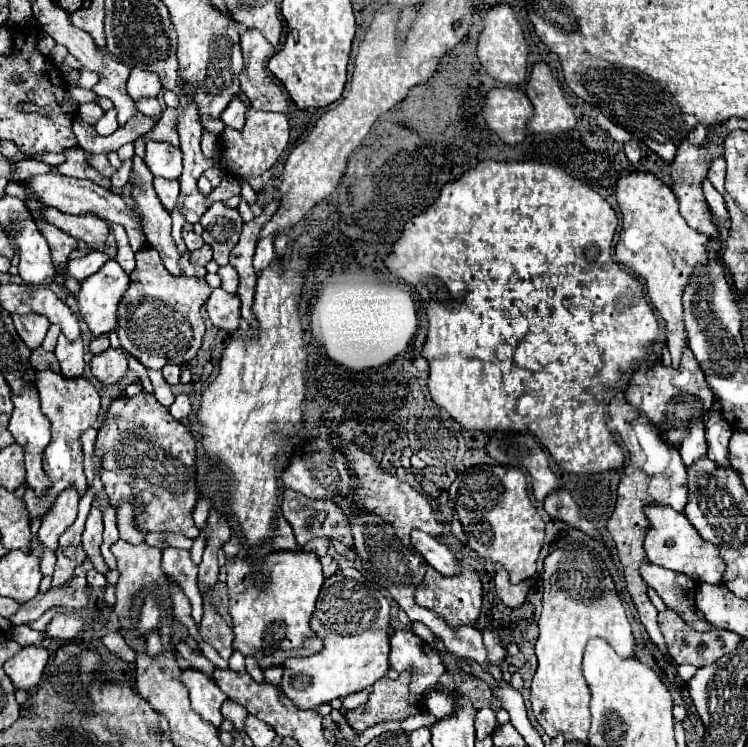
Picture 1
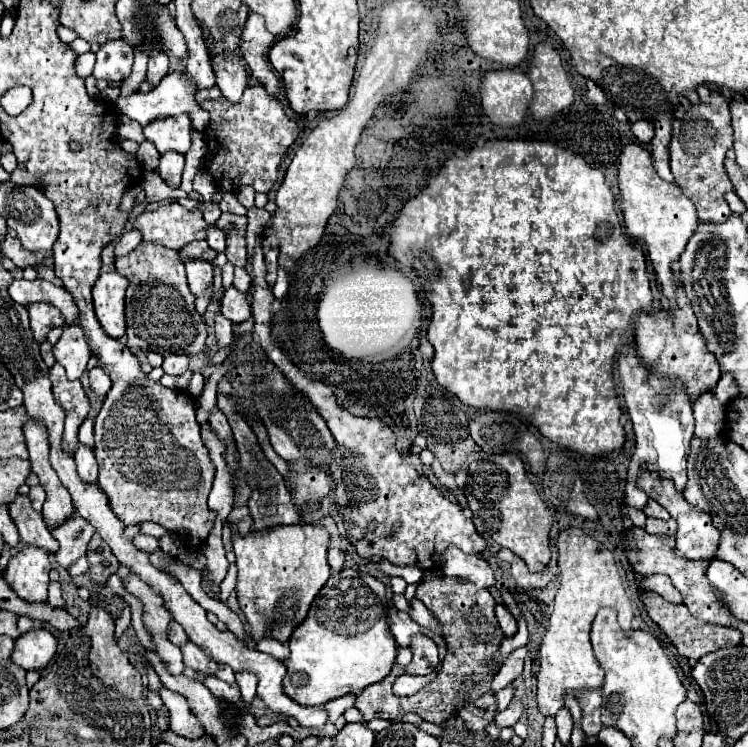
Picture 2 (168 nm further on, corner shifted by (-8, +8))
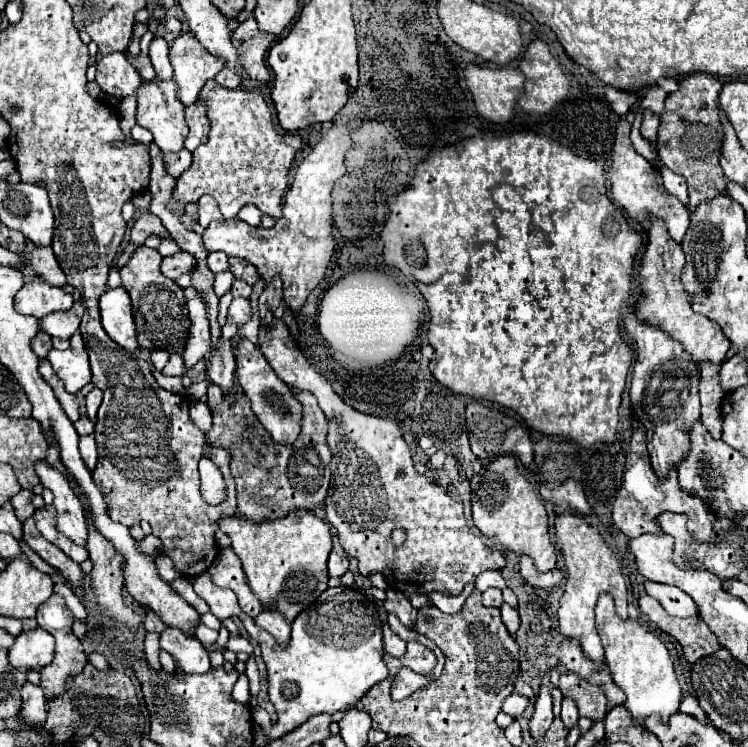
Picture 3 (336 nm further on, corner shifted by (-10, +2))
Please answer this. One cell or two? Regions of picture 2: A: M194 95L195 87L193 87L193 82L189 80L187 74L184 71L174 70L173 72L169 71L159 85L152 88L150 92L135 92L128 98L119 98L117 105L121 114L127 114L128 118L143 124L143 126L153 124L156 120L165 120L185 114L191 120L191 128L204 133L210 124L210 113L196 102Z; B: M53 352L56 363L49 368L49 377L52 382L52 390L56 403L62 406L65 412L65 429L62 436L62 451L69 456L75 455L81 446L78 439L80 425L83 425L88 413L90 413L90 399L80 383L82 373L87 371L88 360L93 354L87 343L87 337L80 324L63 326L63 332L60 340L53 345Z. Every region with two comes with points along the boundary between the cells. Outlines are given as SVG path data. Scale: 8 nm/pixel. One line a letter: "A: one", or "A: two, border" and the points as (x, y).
A: one
B: two, border (56, 362), (63, 366), (65, 374), (69, 378), (79, 378)

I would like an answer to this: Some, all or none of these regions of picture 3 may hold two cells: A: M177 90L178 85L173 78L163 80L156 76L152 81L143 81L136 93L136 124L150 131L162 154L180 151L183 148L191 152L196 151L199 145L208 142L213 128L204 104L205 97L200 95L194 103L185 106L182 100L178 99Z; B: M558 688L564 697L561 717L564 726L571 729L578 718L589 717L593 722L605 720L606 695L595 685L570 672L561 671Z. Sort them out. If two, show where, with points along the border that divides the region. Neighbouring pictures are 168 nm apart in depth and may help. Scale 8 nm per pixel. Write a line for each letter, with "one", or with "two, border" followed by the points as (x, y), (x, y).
A: two, border (185, 106), (184, 117), (188, 127), (183, 141), (185, 147)
B: two, border (564, 698), (571, 698), (576, 703), (577, 710), (581, 715)

